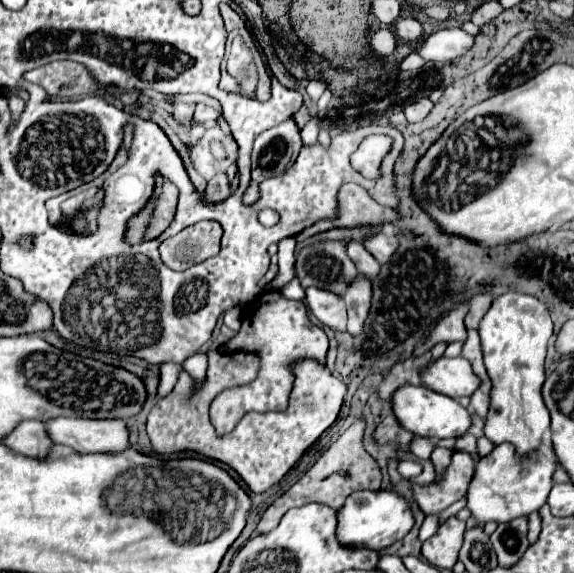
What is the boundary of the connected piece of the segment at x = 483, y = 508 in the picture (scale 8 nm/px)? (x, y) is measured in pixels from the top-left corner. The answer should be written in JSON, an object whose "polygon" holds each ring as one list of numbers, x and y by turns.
{"polygon":[[498,445,490,455,482,457,474,469,474,475,468,485,468,509,478,525,486,525,488,521,508,523,516,517,526,517,532,511,538,511,552,489,552,473,556,463,546,451,534,451,530,457,516,459,512,445]]}

